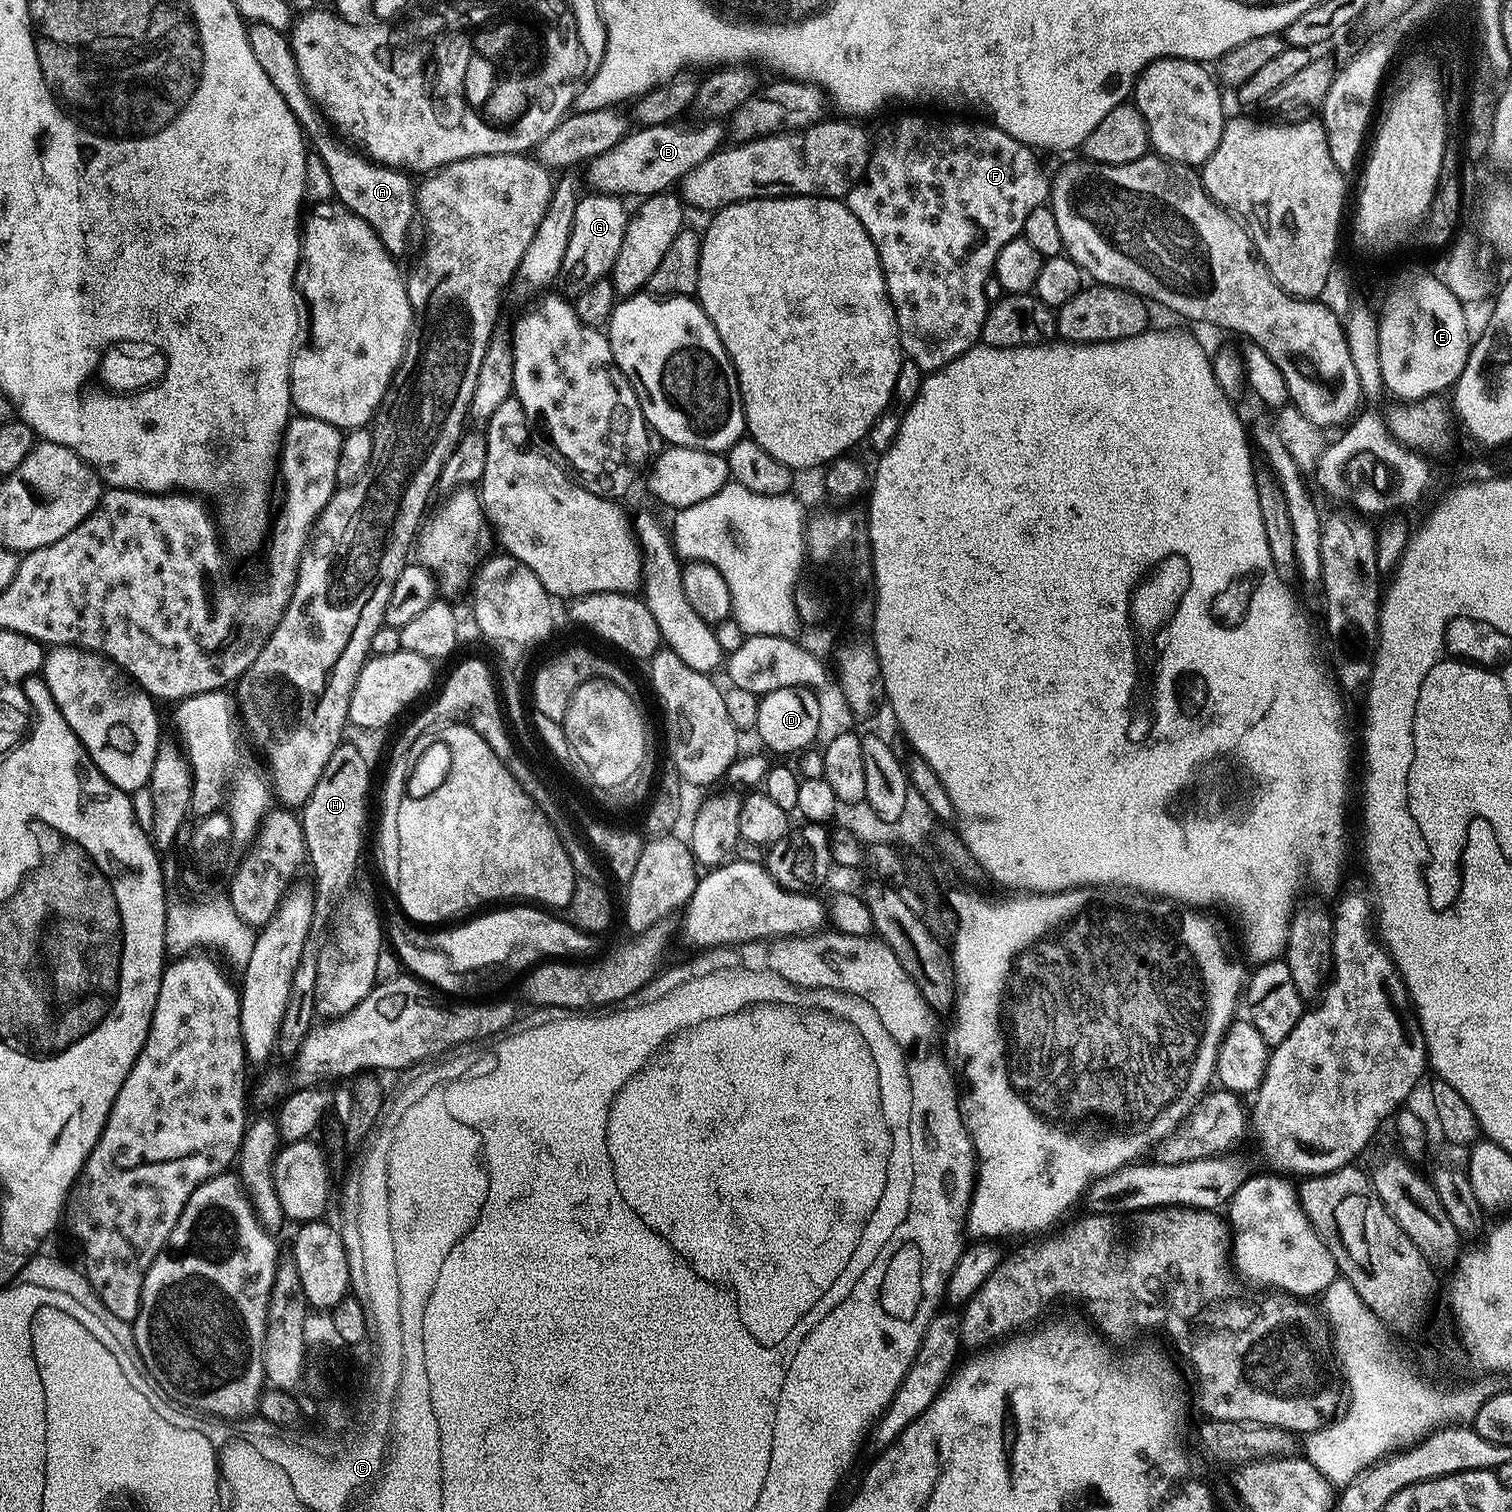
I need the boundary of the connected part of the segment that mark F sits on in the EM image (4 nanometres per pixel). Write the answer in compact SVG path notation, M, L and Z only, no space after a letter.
M904 116L884 136L881 144L873 147L864 177L848 191L846 203L849 210L862 222L870 234L884 271L884 281L888 287L888 296L896 311L896 321L900 331L900 346L903 355L913 360L920 371L927 374L946 366L966 350L970 350L981 339L980 331L984 325L984 315L988 313L990 300L984 297L984 283L993 275L996 258L1002 246L1017 239L1023 233L1024 223L1030 210L1041 207L1050 196L1050 176L1045 165L1036 161L1037 153L1020 140L1006 134L991 122L971 124L968 120L935 120L932 116Z

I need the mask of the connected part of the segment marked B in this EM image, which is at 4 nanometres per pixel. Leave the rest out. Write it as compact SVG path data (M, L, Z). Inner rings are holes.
M671 122L656 127L637 127L601 156L593 156L588 166L591 167L586 170L592 188L612 194L626 192L630 196L636 196L635 198L643 198L656 192L669 191L675 180L676 183L683 181L687 172L706 162L706 158L717 151L716 139L720 132L716 128L692 128L687 132L678 125L679 123Z

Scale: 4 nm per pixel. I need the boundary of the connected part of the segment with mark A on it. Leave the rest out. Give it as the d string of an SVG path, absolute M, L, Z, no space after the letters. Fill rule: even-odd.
M249 23L248 41L250 48L254 50L254 58L258 58L258 66L266 70L266 78L274 82L274 90L282 94L286 106L290 106L290 110L300 121L307 139L316 143L313 144L314 150L320 154L322 162L326 162L326 170L330 170L335 199L348 211L361 216L376 231L376 237L384 243L386 251L392 253L393 257L400 258L408 248L408 231L412 228L412 219L417 219L418 216L418 192L414 184L412 188L413 177L399 167L369 158L363 151L351 152L346 145L339 144L332 137L331 130L324 125L325 117L308 95L308 87L304 84L296 55L292 52L292 41L285 33L274 30L274 26Z

